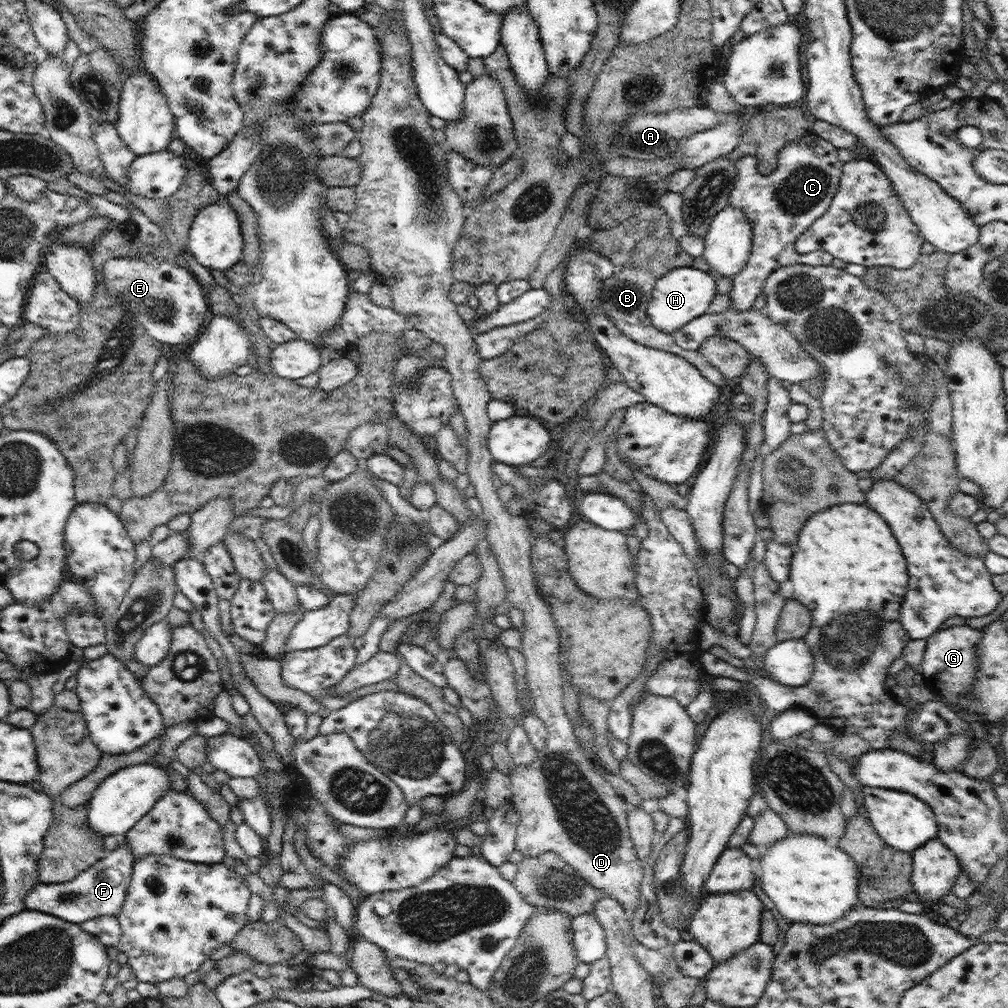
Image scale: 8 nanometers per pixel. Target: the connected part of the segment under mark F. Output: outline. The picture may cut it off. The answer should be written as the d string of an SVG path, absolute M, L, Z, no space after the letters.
M125 834L121 837L122 842L118 848L107 852L105 857L72 880L65 883L36 883L26 895L26 909L50 913L76 924L100 915L114 915L118 918L118 911L126 899L126 889L132 880L134 864L132 848L125 839Z

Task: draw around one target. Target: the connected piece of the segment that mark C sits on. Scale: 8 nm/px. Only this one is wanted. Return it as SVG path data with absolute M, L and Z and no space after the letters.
M813 131L798 140L784 144L777 154L778 166L767 176L758 171L756 156L746 155L736 163L736 182L729 204L740 209L753 228L753 246L744 269L733 278L730 308L743 312L752 310L752 304L762 294L764 281L780 266L804 264L830 266L833 257L825 251L799 254L794 245L813 222L828 210L838 192L843 162L838 159L838 149Z

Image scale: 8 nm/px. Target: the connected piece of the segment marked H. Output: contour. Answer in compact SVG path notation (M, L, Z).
M681 267L670 270L655 283L648 304L648 320L660 332L673 334L694 318L707 313L710 303L717 293L716 279L712 273L696 270L693 267Z

